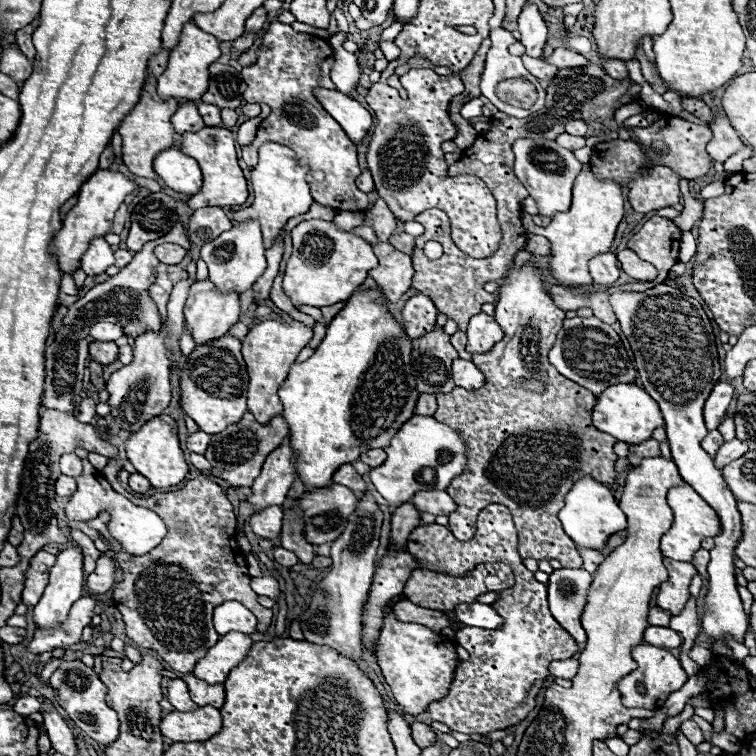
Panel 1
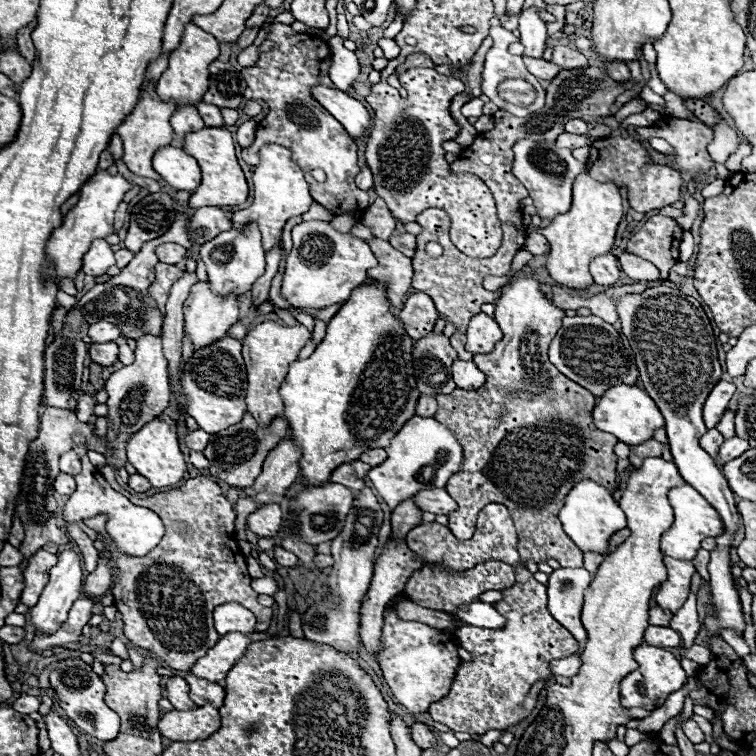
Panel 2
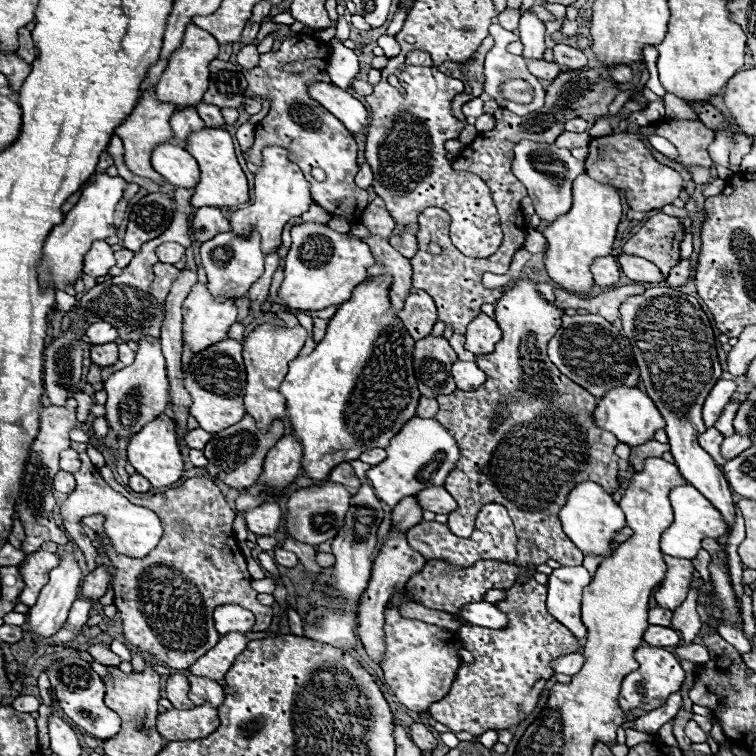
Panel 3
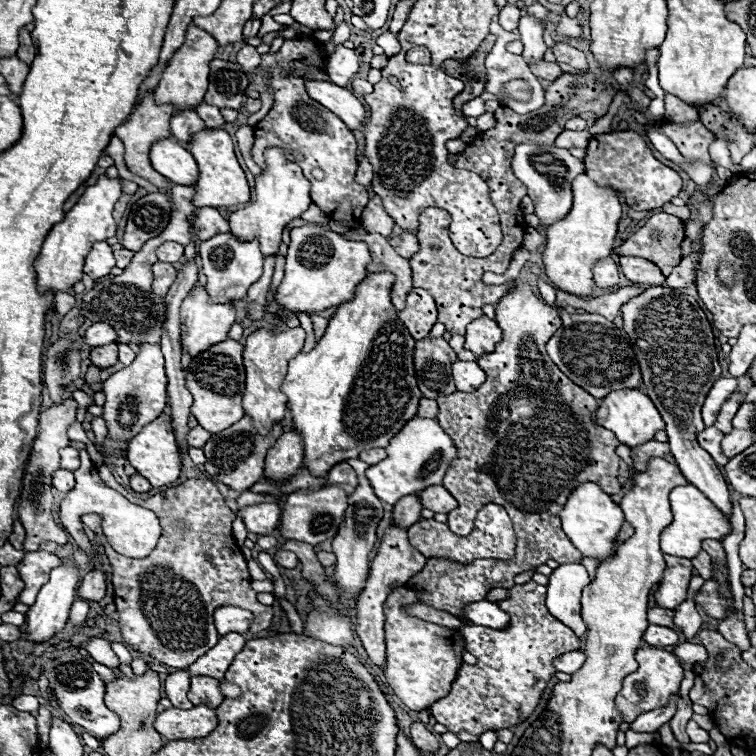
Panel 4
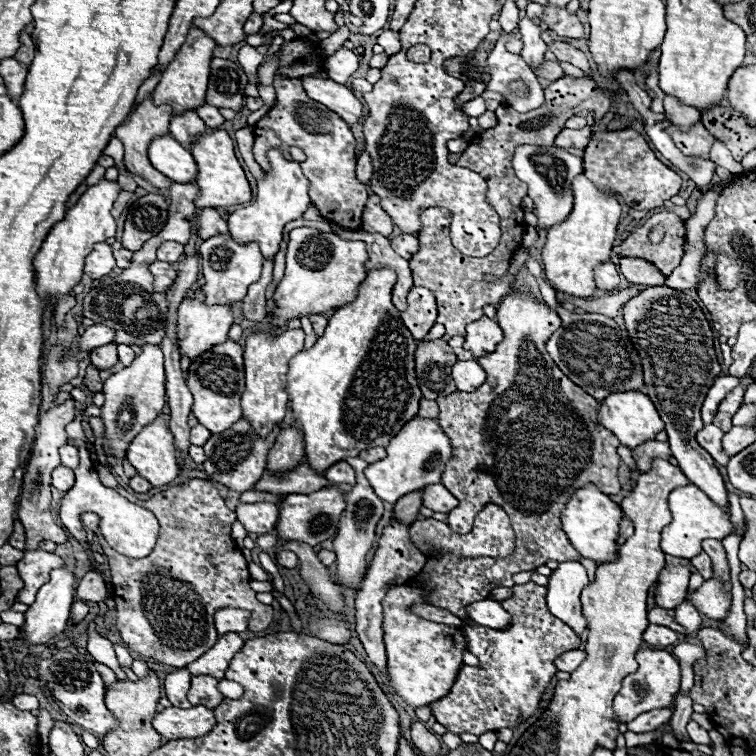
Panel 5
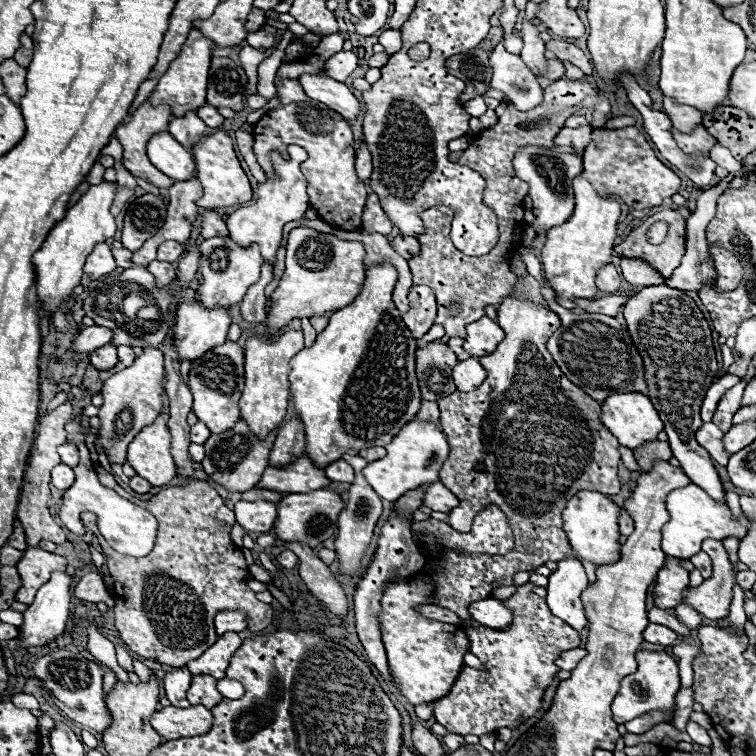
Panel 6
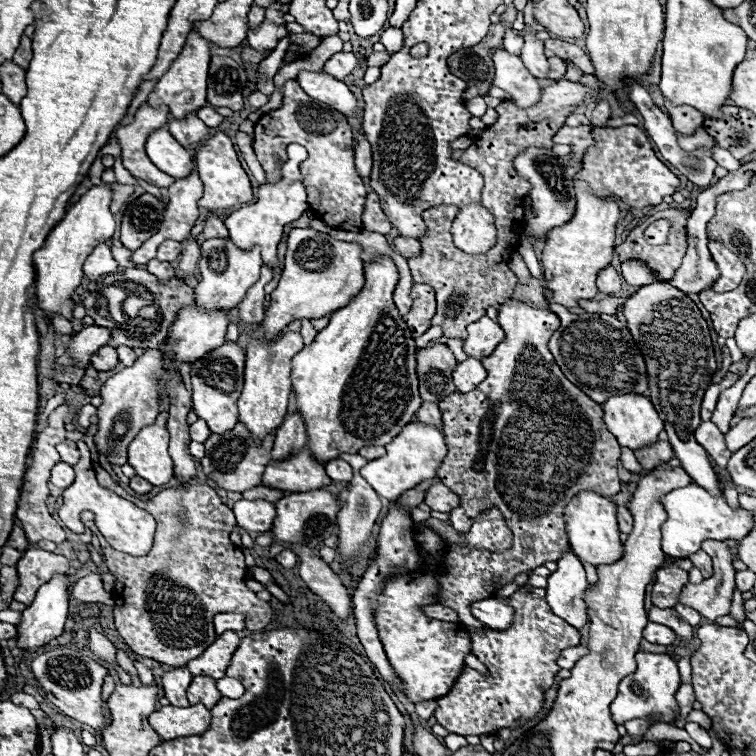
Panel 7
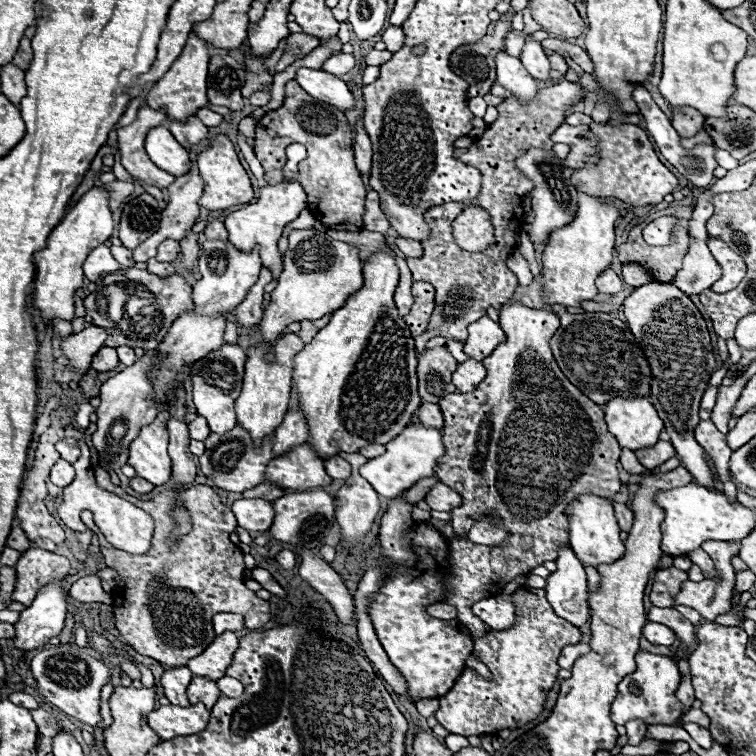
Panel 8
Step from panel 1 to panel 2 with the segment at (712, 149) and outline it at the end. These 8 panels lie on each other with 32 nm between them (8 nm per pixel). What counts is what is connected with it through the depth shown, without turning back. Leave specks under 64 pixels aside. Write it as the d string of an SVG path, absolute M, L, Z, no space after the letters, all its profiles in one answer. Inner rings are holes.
M726 120L714 126L714 140L708 144L708 152L714 162L726 164L728 156L736 150L738 146L738 134L732 126L728 126Z

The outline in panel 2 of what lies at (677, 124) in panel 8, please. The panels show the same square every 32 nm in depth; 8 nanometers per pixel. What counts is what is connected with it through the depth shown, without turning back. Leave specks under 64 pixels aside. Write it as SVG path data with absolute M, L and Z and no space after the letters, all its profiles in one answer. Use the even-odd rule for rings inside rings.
M672 92L664 94L666 100L666 116L670 118L692 118L692 112L688 112L688 108L684 108L684 100Z

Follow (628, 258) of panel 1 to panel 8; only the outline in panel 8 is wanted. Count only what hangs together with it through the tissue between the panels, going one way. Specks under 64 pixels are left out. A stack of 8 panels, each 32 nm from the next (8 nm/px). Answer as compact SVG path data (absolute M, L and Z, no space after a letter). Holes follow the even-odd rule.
M624 264L622 266L622 280L636 288L636 286L640 286L644 282L652 282L654 278L640 264Z

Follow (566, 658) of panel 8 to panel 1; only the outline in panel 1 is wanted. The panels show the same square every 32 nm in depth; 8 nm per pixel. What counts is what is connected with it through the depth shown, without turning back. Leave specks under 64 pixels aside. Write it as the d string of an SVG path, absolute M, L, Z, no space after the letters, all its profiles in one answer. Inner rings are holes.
M572 656L572 658L568 658L568 660L554 660L552 664L550 664L550 674L554 676L554 678L566 678L566 680L572 680L574 676L576 676L576 672L578 672L578 658L576 656Z

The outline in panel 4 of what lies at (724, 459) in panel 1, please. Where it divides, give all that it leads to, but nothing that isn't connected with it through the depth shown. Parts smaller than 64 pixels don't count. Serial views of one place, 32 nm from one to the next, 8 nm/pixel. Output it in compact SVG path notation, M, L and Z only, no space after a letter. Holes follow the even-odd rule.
M734 428L730 434L724 436L724 440L722 440L722 452L724 452L728 458L732 458L732 456L740 454L744 448L748 448L748 444L752 444L752 442L754 442L752 432Z

